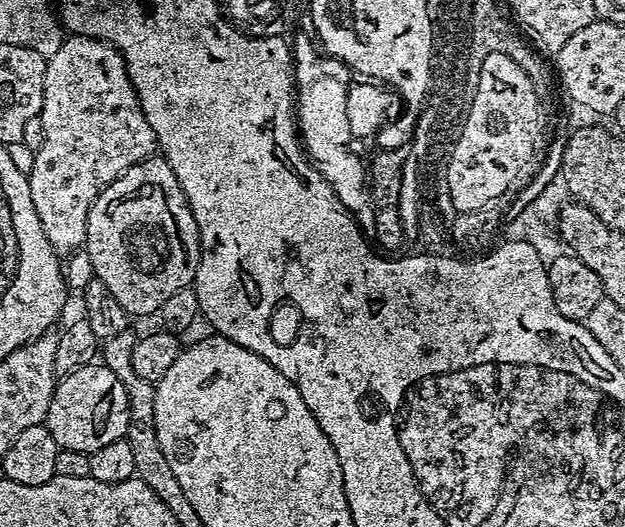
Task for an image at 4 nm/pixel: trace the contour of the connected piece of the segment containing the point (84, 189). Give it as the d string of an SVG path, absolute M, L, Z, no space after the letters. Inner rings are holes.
M66 35L59 50L47 57L40 118L46 138L35 152L35 166L27 174L31 202L35 202L35 214L39 214L47 242L58 253L72 254L84 245L87 214L95 198L128 168L148 160L158 151L157 135L143 114L121 53L113 45L90 36Z

